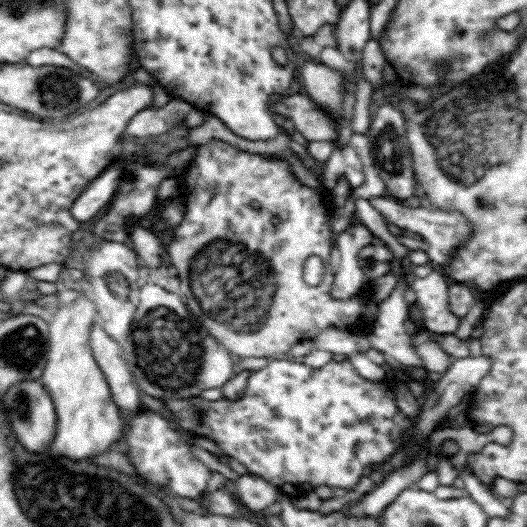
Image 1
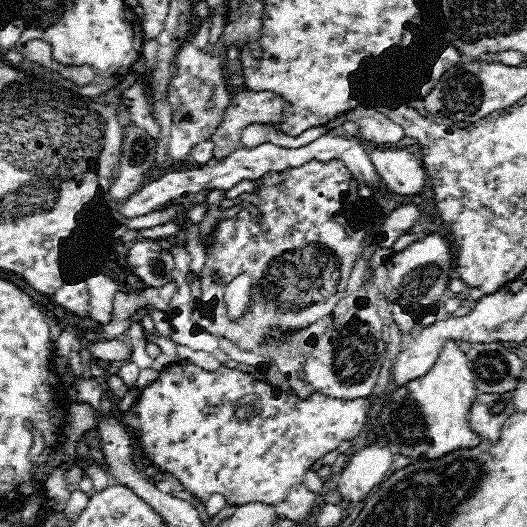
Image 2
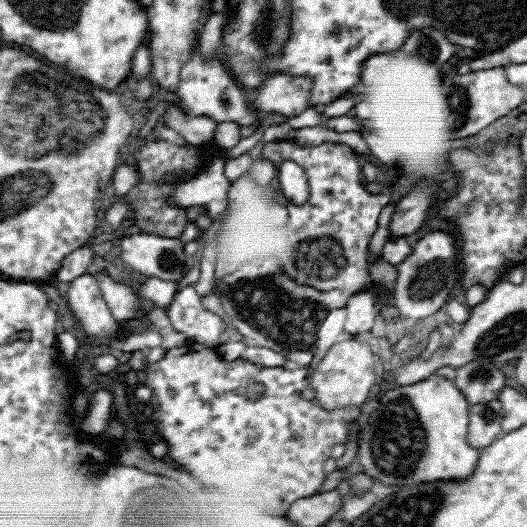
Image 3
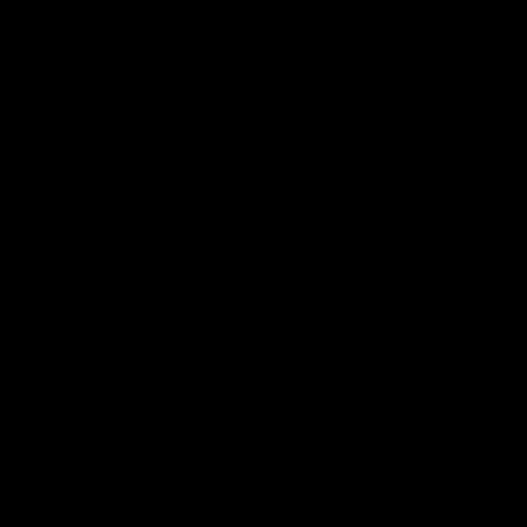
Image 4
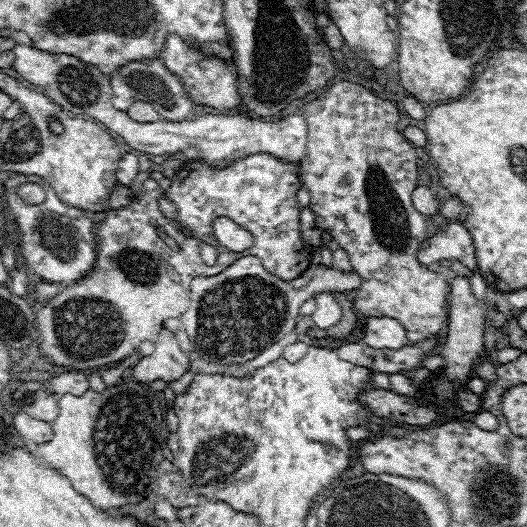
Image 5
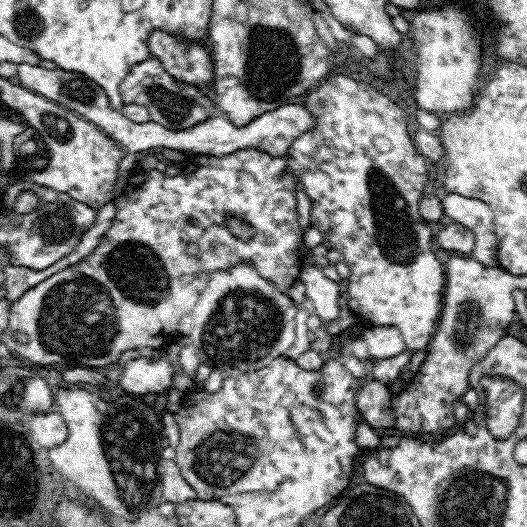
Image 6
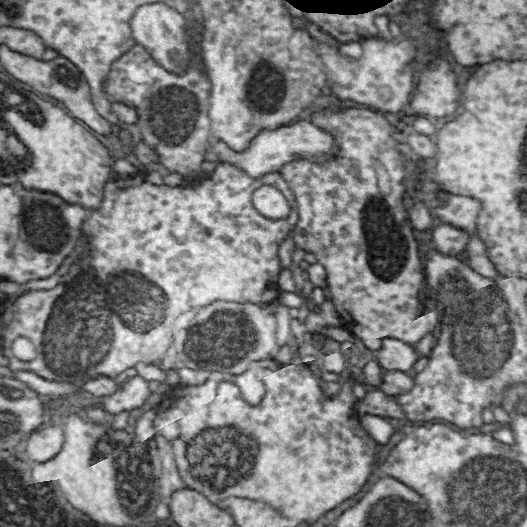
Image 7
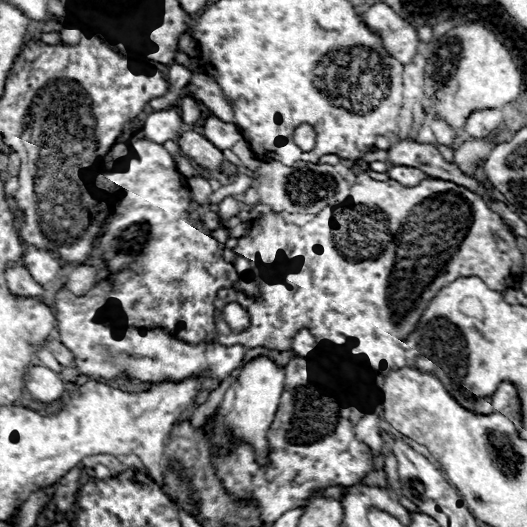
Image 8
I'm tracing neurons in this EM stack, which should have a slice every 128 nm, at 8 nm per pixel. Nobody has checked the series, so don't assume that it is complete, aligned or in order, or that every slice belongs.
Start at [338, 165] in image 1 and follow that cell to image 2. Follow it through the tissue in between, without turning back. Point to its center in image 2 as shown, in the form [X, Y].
[198, 98]

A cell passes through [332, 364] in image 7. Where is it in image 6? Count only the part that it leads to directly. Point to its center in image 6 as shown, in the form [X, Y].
[311, 361]

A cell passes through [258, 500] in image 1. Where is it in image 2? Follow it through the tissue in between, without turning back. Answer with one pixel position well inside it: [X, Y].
[299, 503]

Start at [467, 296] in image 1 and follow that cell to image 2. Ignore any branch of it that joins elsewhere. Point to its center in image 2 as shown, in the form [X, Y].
[73, 296]

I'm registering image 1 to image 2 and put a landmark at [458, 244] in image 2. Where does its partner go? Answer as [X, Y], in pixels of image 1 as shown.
[59, 239]

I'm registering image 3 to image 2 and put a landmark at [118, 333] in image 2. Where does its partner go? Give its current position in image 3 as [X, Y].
[125, 320]

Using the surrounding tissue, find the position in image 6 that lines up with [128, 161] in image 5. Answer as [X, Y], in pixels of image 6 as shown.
[133, 160]

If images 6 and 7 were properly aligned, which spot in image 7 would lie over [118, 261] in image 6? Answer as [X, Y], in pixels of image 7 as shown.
[112, 274]

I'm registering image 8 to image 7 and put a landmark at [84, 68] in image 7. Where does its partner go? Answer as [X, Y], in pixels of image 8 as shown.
[397, 488]

